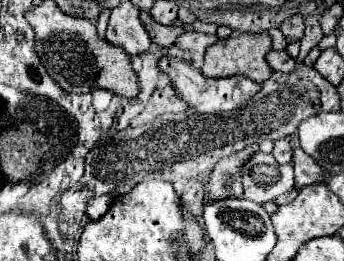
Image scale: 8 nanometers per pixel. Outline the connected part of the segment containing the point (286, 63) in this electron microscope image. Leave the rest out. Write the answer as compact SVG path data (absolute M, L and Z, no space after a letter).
M271 50L267 54L267 62L273 70L279 70L279 72L291 72L297 64L285 50Z

